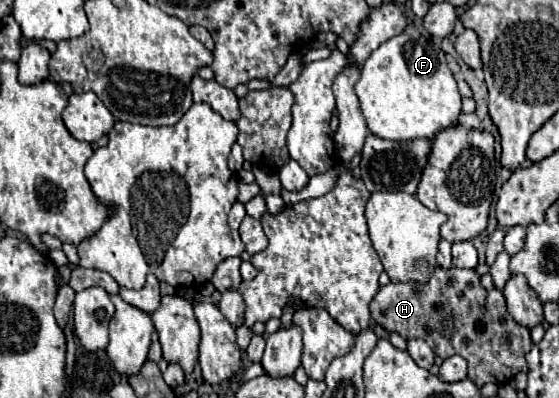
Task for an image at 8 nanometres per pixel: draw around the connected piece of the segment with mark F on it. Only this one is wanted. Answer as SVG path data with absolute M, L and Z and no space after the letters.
M400 33L388 41L384 41L364 63L362 75L354 85L354 91L360 99L360 111L366 119L368 131L380 139L388 141L408 141L408 139L432 139L442 127L454 123L460 115L462 103L456 87L456 79L446 67L446 55L438 43L432 39L412 39L408 33Z

